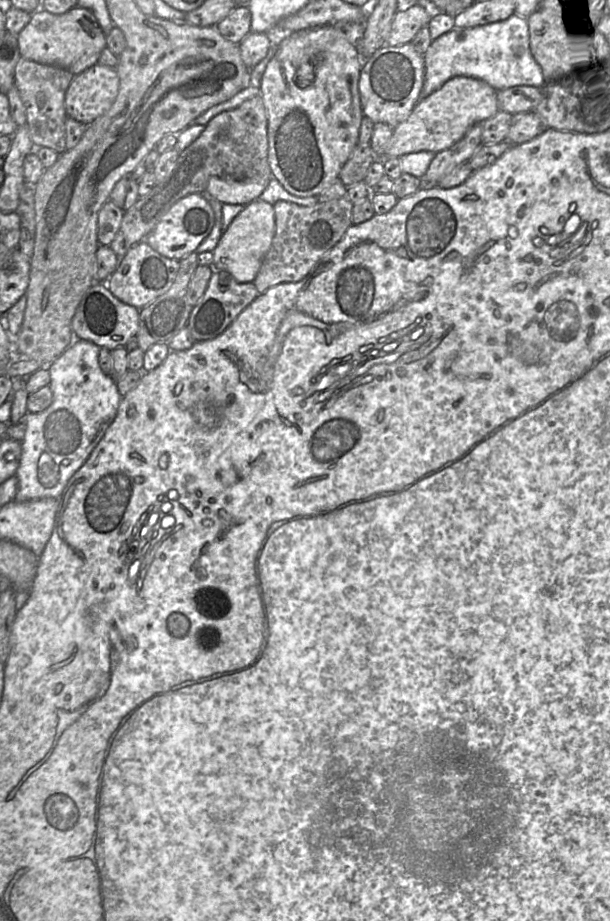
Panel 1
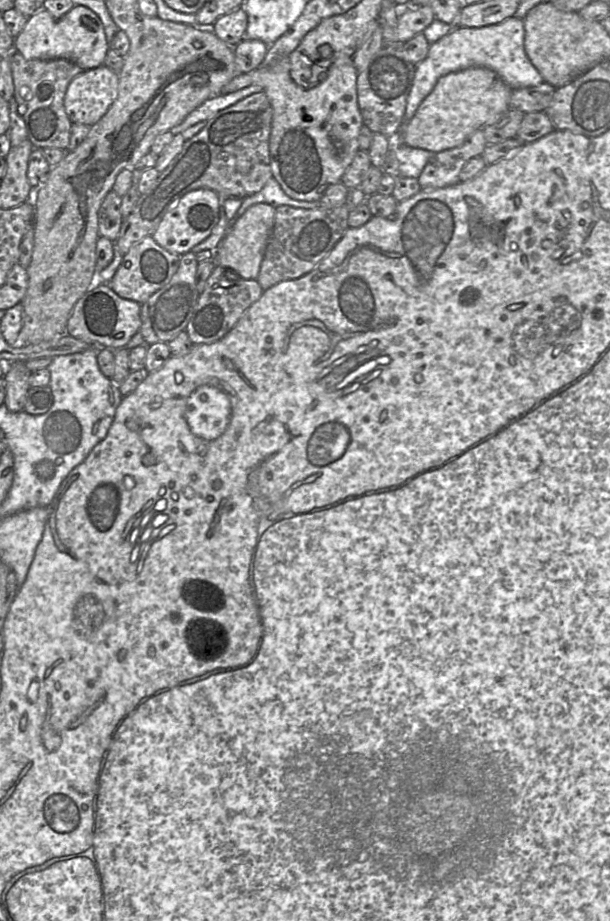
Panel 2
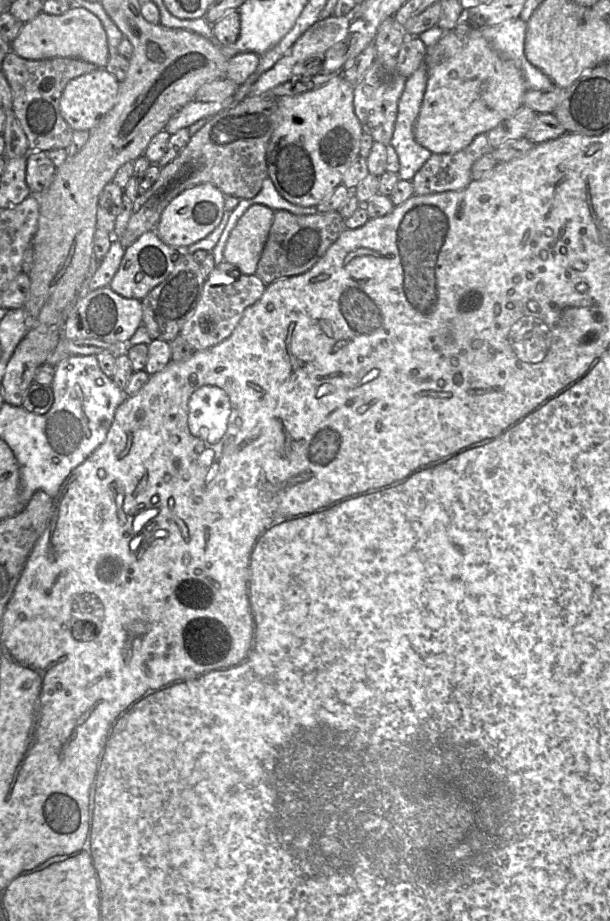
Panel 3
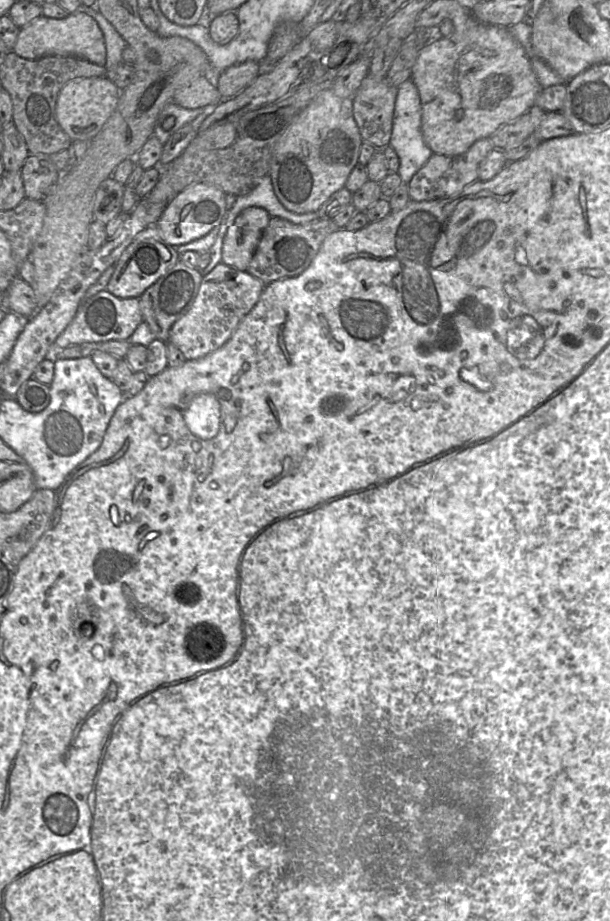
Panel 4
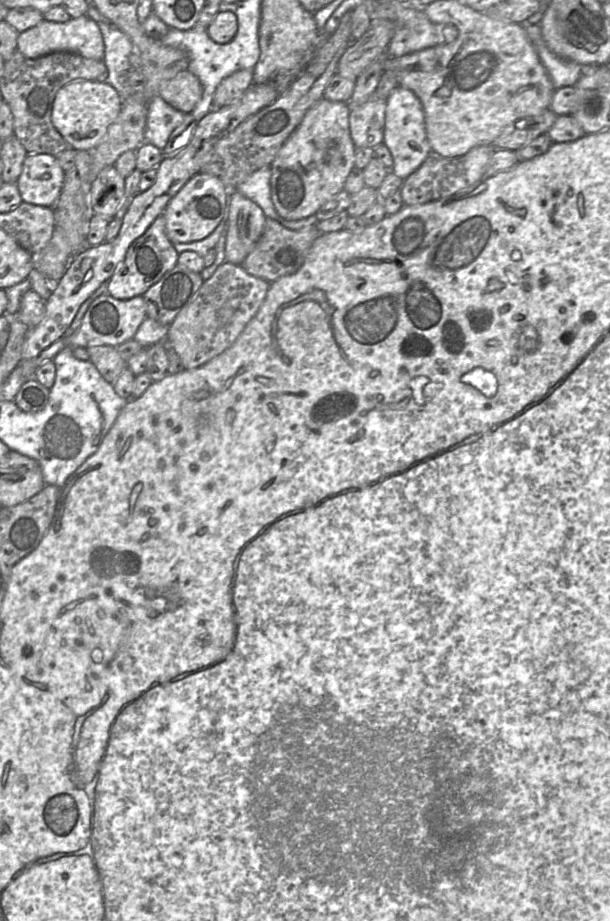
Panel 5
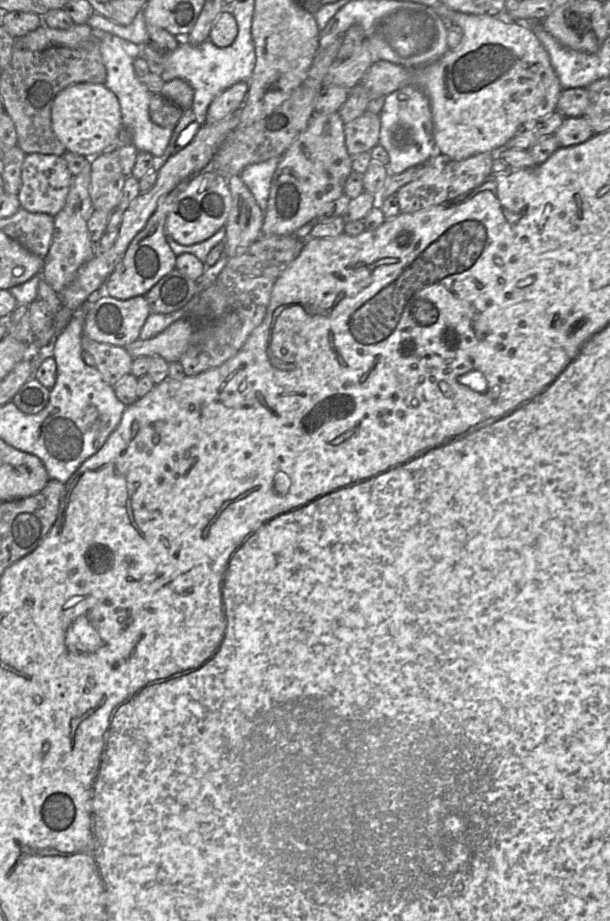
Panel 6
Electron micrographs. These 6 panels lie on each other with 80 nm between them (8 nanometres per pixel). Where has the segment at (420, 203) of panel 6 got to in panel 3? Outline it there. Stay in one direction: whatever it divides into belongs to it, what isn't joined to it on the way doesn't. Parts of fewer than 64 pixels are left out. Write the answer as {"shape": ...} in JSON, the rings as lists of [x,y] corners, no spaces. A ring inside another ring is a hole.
{"shape":[[[482,133],[456,153],[433,153],[412,179],[414,194],[428,195],[465,188],[471,182],[473,163],[491,149],[487,135]]]}

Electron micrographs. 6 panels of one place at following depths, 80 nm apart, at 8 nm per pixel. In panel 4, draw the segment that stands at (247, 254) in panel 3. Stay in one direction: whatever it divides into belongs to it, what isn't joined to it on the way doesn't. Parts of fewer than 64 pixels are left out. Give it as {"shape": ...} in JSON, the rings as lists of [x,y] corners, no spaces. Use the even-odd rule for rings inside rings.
{"shape":[[[250,206],[228,228],[222,247],[222,263],[247,271],[270,215],[264,208]]]}

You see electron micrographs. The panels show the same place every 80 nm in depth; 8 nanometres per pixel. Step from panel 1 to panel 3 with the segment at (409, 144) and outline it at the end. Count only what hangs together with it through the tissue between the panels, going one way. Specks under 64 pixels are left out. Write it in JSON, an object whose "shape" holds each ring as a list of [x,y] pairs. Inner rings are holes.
{"shape":[[[463,20],[438,40],[442,59],[429,67],[419,115],[414,124],[415,140],[432,153],[456,153],[479,134],[495,128],[522,105],[527,85],[521,71],[496,51],[478,28]]]}

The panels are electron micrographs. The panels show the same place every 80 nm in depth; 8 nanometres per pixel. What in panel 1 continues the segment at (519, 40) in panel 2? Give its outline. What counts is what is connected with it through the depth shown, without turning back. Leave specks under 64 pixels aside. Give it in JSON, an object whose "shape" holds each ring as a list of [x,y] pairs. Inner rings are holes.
{"shape":[[[514,13],[500,22],[453,28],[433,40],[423,56],[425,75],[419,100],[428,97],[456,76],[483,80],[496,91],[521,85],[543,87],[546,83],[530,51],[527,18]]]}

